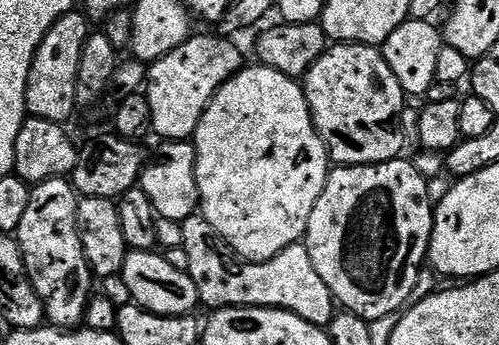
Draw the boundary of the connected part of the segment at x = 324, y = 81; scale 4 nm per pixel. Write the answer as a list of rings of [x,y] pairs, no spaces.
[[[342,42],[330,45],[326,49],[325,54],[319,56],[319,60],[315,60],[315,64],[311,64],[311,68],[305,73],[303,89],[305,91],[305,99],[309,105],[309,111],[313,117],[313,123],[317,129],[317,135],[324,140],[325,147],[329,150],[329,157],[337,166],[374,166],[380,162],[391,162],[395,158],[402,157],[403,151],[401,149],[405,146],[405,134],[401,131],[401,113],[405,110],[407,95],[405,89],[399,84],[399,80],[395,80],[395,72],[391,72],[384,53],[378,47],[362,46],[355,42]]]

